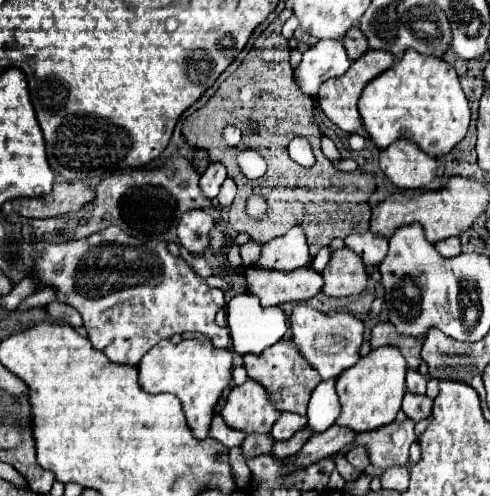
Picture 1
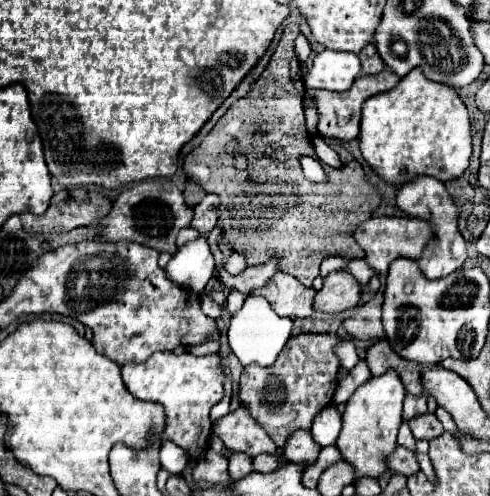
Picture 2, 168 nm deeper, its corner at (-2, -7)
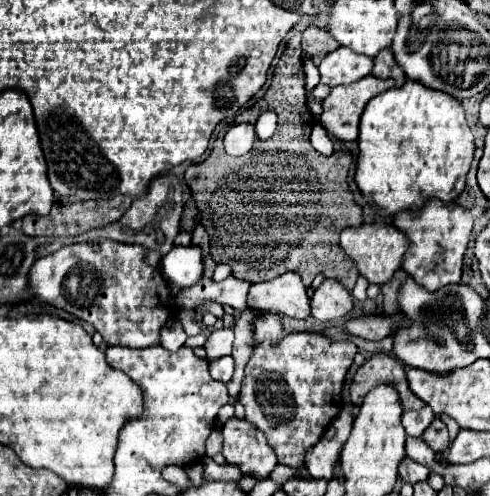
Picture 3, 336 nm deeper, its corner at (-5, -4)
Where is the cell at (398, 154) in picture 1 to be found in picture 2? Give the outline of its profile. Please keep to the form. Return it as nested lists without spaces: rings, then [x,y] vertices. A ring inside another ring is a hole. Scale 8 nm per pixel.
[[[415,176],[409,182],[397,186],[397,206],[415,218],[429,220],[435,228],[435,240],[425,248],[423,256],[417,260],[421,272],[427,278],[443,278],[463,266],[463,262],[467,260],[467,248],[465,248],[463,236],[457,230],[456,219],[458,219],[459,210],[455,208],[441,180],[431,178],[431,176]]]

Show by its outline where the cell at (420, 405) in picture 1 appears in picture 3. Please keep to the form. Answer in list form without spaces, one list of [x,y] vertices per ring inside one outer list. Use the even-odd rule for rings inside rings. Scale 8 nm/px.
[[[436,417],[432,421],[432,425],[422,433],[422,439],[426,441],[428,447],[432,447],[436,453],[442,453],[444,449],[448,449],[450,445],[450,437],[448,437],[448,429],[446,425]]]

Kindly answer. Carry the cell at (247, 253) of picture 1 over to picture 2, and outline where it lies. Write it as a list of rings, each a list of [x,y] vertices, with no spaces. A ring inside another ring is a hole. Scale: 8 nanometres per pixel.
[[[233,252],[229,256],[229,260],[225,262],[225,270],[229,274],[241,274],[245,268],[247,268],[247,258],[243,254],[239,254],[239,252]]]

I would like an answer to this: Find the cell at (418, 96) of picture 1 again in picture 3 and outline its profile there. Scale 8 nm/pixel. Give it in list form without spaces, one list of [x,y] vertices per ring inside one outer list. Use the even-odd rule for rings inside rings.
[[[408,79],[402,87],[394,87],[368,101],[360,117],[358,147],[360,153],[354,181],[360,193],[372,199],[372,203],[380,209],[388,209],[390,215],[398,215],[402,211],[416,215],[426,199],[436,197],[440,201],[452,203],[464,191],[466,173],[474,157],[474,135],[466,123],[460,101],[454,101],[454,97],[446,97]]]

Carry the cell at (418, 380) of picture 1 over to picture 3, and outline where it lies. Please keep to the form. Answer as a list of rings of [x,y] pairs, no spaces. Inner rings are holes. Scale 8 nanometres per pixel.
[[[424,405],[424,409],[420,409],[420,411],[404,411],[402,425],[406,429],[406,435],[420,437],[426,431],[426,427],[432,423],[432,419],[434,419],[432,409],[428,405]]]

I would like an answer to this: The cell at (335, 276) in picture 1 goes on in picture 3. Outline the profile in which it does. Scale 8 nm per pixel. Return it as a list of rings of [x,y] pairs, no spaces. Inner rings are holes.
[[[326,279],[312,295],[312,317],[318,321],[336,321],[352,311],[352,295],[346,293],[342,283]]]

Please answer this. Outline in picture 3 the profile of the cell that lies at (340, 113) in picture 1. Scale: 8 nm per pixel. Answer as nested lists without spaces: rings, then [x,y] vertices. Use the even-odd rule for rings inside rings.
[[[364,77],[362,81],[334,87],[332,93],[324,99],[322,117],[318,123],[330,131],[336,139],[356,141],[358,139],[358,123],[366,103],[394,87],[394,81],[382,81],[378,77]]]

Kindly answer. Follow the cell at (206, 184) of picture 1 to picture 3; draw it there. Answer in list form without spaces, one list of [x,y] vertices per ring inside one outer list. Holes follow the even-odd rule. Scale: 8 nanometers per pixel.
[[[196,225],[194,233],[192,233],[192,245],[198,245],[202,249],[202,255],[208,257],[208,253],[210,253],[210,249],[208,249],[208,233],[206,233],[206,229],[202,225]]]

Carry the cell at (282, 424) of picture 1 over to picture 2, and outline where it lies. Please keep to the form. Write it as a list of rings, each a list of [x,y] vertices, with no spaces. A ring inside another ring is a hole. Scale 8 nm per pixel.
[[[295,430],[283,444],[283,448],[279,448],[279,452],[289,460],[289,462],[297,462],[297,464],[313,464],[317,460],[321,446],[313,442],[311,434],[307,430]]]

